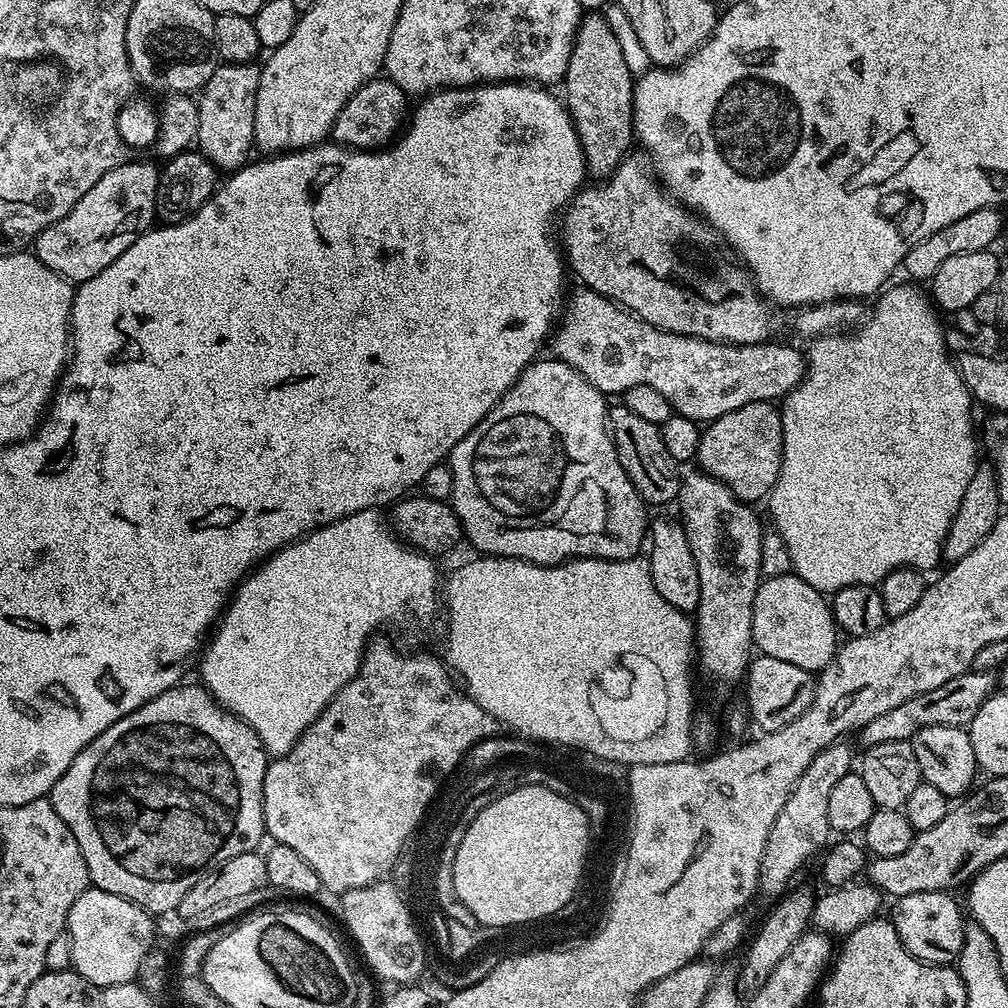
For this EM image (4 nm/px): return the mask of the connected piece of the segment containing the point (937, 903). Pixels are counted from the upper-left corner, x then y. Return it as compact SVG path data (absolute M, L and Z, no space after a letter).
M923 892L906 894L895 901L890 919L904 949L925 964L952 966L959 961L964 942L966 916L960 913L955 895L948 892Z

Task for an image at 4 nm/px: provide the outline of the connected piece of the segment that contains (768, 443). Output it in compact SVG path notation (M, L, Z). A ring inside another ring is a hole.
M759 400L730 410L701 431L695 463L699 471L718 478L739 500L763 501L769 495L782 466L784 439L782 418L775 403Z

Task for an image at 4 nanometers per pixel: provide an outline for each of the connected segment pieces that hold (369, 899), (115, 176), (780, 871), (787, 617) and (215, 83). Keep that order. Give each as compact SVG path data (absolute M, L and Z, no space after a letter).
M377 882L350 890L339 897L340 916L349 934L356 939L365 962L372 967L374 975L389 980L392 986L419 981L424 972L424 944L416 933L412 912L400 895L401 889L395 883Z
M132 160L120 164L114 170L102 174L82 198L70 210L68 216L63 216L58 222L46 226L34 238L34 255L50 270L64 277L69 282L79 282L94 278L94 274L102 274L110 262L114 262L136 241L142 232L149 231L156 220L156 191L160 181L160 168L147 164L144 160Z
M837 742L826 746L826 750L822 750L816 755L814 762L810 762L810 766L806 766L806 770L802 770L802 778L798 778L790 798L786 798L786 806L782 806L782 810L778 810L778 818L774 818L770 838L766 838L766 850L762 854L758 885L761 893L765 892L768 896L774 896L773 898L783 897L789 891L788 883L795 878L796 871L816 851L819 853L829 843L828 836L830 837L832 827L826 814L830 790L834 790L834 782L846 778L846 774L853 771L854 768L852 748L844 743L848 742Z
M795 574L761 579L754 594L752 642L761 656L778 658L818 674L836 657L838 629L829 597Z
M221 63L198 93L198 134L195 147L221 173L231 174L249 163L254 152L254 106L260 85L259 63Z

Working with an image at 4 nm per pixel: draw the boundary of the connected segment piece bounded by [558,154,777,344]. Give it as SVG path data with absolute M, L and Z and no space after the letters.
M629 155L601 188L584 186L572 197L558 224L558 240L567 267L580 275L583 287L592 288L655 328L719 344L771 341L777 315L773 305L757 292L751 275L727 251L719 252L719 232L675 199L654 175L649 161L644 160Z

